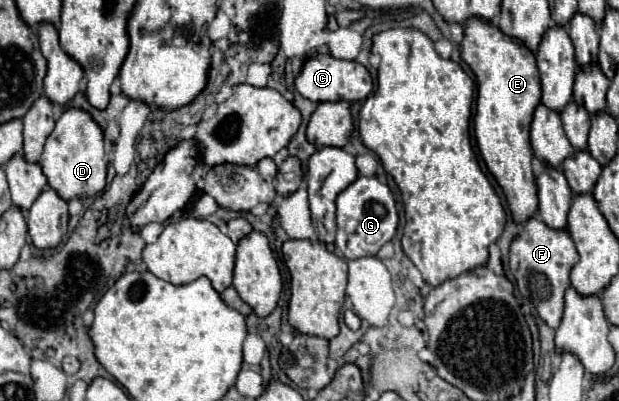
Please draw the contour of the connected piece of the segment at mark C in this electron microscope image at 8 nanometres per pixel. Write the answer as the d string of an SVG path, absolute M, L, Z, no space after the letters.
M330 54L310 56L304 62L294 84L296 84L296 92L312 102L338 102L338 100L356 102L356 100L364 100L372 92L370 72L362 64L352 60L340 60Z

